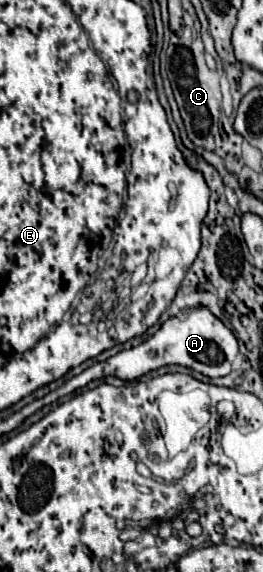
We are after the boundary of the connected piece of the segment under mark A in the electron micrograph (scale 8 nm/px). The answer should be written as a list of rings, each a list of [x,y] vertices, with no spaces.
[[[198,306],[188,310],[188,316],[184,320],[172,316],[170,320],[166,320],[160,330],[150,336],[146,342],[130,348],[130,350],[122,350],[116,356],[108,358],[106,362],[98,362],[90,368],[86,368],[82,374],[72,378],[72,392],[78,388],[84,388],[88,382],[104,378],[104,376],[116,376],[122,380],[134,380],[144,376],[150,370],[156,370],[160,366],[166,364],[180,364],[186,366],[190,370],[196,370],[204,376],[226,376],[232,370],[232,362],[238,354],[238,340],[234,336],[234,332],[220,320],[216,318],[206,306]]]

